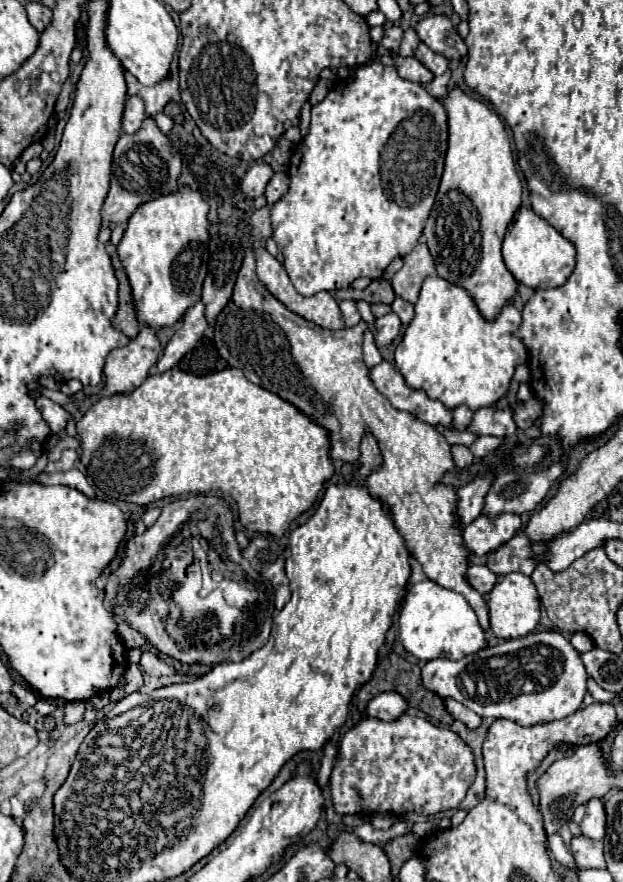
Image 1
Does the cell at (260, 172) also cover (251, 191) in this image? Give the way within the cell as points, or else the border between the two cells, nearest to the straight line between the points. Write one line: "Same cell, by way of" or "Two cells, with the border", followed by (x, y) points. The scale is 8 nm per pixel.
Same cell, by way of (249, 189)

